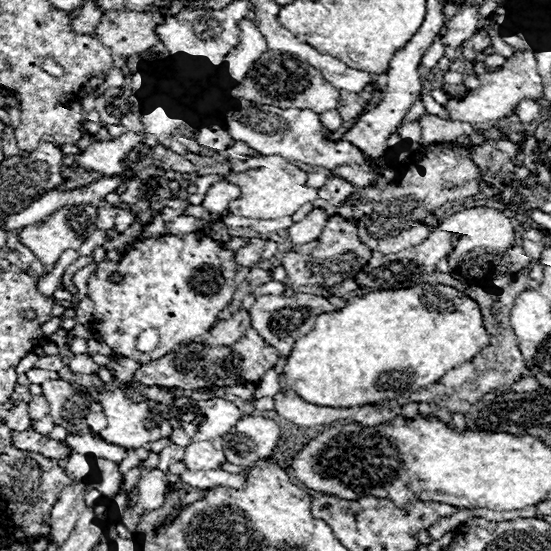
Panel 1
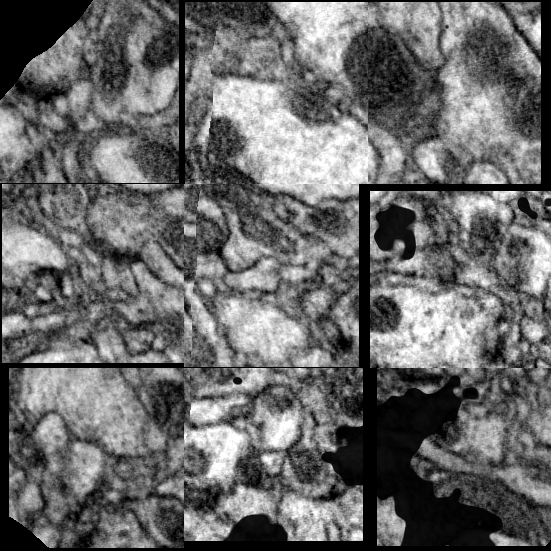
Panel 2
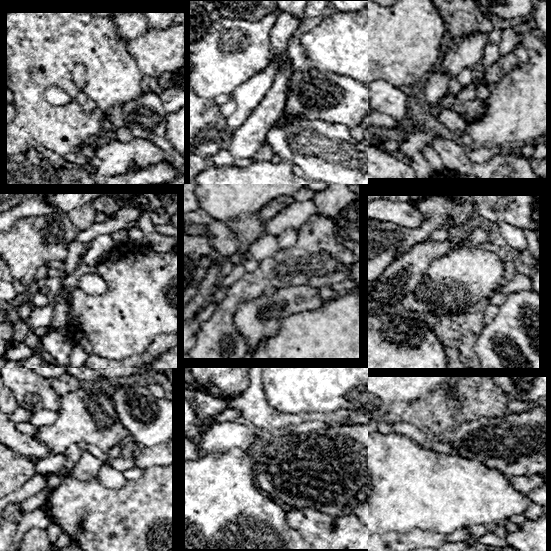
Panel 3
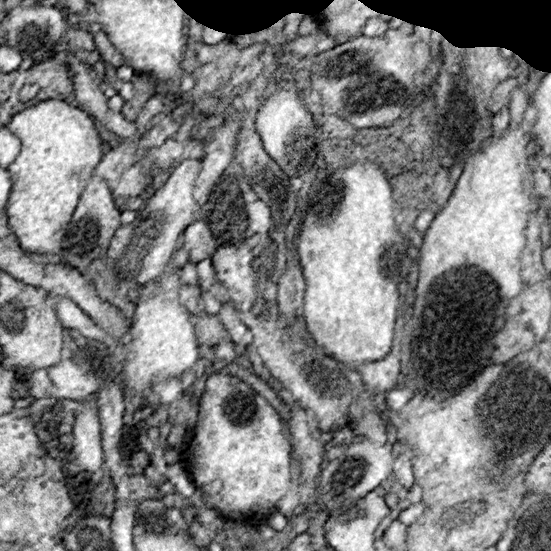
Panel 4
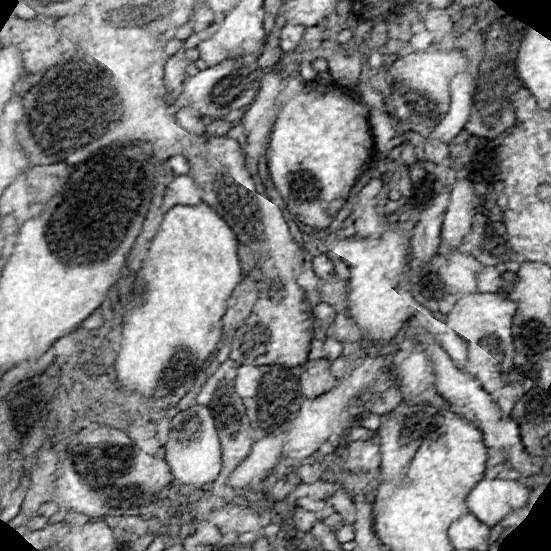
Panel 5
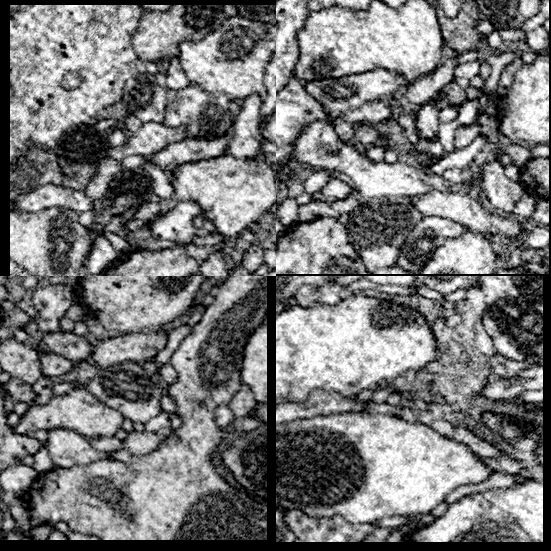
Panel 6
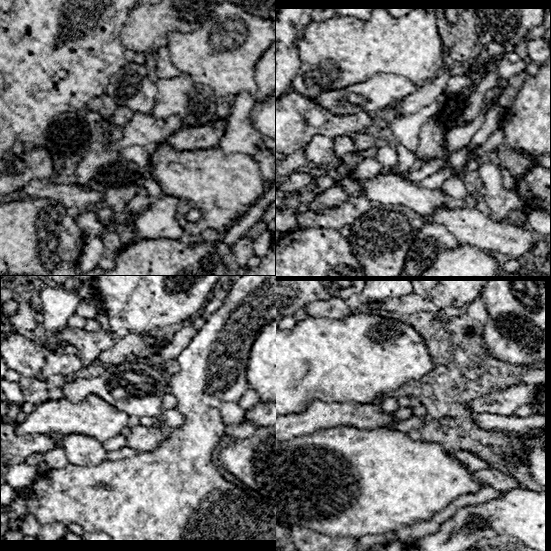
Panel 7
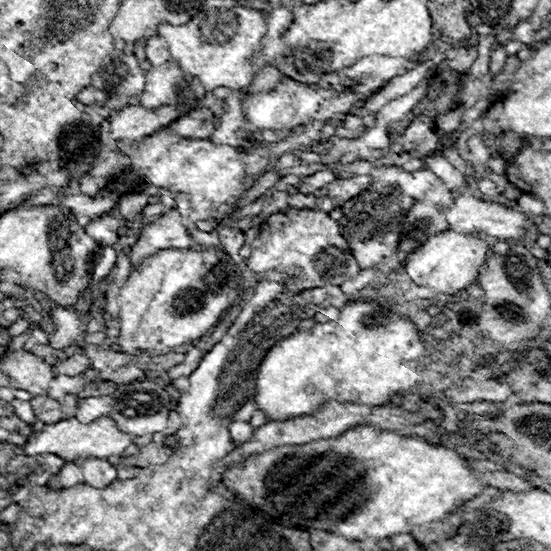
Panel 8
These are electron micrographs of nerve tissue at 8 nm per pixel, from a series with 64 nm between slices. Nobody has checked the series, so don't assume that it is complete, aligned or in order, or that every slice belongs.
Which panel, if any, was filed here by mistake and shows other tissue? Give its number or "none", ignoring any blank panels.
none

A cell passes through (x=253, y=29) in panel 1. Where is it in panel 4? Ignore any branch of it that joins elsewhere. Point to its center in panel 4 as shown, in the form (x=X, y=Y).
(x=73, y=318)

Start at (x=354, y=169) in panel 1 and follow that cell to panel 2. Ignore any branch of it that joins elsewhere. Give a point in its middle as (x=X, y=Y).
(x=155, y=257)

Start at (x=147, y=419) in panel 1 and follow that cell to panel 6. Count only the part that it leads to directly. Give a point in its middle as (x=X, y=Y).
(x=79, y=412)

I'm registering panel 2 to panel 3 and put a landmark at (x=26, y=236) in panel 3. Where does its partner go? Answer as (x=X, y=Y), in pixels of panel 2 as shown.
(x=475, y=443)

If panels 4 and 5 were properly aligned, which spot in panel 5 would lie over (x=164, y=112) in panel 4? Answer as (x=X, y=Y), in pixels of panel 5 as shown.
(x=302, y=511)

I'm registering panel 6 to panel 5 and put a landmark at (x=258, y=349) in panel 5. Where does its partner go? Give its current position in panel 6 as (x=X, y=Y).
(x=345, y=264)

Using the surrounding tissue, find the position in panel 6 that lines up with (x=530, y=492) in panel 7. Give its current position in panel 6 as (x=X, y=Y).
(x=528, y=477)

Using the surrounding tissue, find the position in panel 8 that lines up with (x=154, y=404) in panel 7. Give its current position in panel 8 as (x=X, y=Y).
(x=164, y=424)

